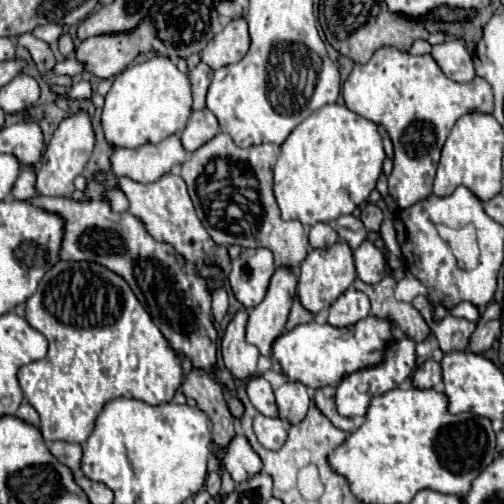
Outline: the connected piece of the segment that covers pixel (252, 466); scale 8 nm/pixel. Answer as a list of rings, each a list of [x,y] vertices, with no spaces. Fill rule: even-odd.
[[[235,436],[233,442],[227,448],[227,454],[223,458],[227,472],[231,474],[231,478],[241,484],[243,480],[247,480],[247,476],[255,476],[255,472],[263,470],[263,464],[259,460],[259,456],[253,452],[253,448],[249,446],[245,436]]]

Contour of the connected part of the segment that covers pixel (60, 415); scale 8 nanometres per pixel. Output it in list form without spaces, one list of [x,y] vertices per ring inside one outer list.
[[[57,262],[51,270],[47,270],[47,274],[43,276],[43,280],[39,282],[37,286],[37,292],[27,300],[27,312],[25,312],[25,320],[35,328],[39,330],[47,340],[49,340],[49,352],[43,360],[37,360],[37,362],[31,362],[31,364],[25,364],[19,368],[19,386],[23,390],[23,396],[27,398],[27,402],[37,410],[37,414],[41,416],[41,434],[45,438],[45,442],[51,442],[51,440],[63,440],[63,442],[75,442],[75,444],[81,444],[89,438],[89,434],[93,432],[93,424],[95,424],[95,418],[97,414],[101,412],[101,408],[105,406],[105,402],[113,400],[113,398],[135,398],[135,400],[141,400],[149,406],[159,406],[159,404],[165,404],[165,402],[171,402],[173,400],[173,394],[175,390],[179,388],[181,384],[181,378],[183,378],[183,370],[181,370],[181,364],[179,364],[179,358],[175,356],[175,352],[171,352],[171,348],[167,346],[167,340],[163,338],[163,334],[159,332],[159,328],[151,322],[149,314],[143,310],[143,306],[139,304],[139,300],[135,298],[135,294],[131,292],[131,288],[127,286],[127,282],[117,276],[115,272],[107,270],[105,266],[101,264],[95,264],[95,262]]]

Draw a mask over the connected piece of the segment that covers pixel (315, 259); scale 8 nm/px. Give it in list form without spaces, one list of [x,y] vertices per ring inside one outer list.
[[[337,242],[329,248],[311,250],[299,266],[299,284],[297,284],[299,302],[311,314],[319,314],[321,310],[329,310],[329,306],[353,284],[355,276],[357,274],[355,274],[355,266],[353,266],[353,252],[347,244]]]

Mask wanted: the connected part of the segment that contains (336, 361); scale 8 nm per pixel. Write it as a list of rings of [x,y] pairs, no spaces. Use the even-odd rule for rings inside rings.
[[[367,316],[349,328],[335,328],[331,324],[307,322],[307,324],[295,326],[293,330],[287,330],[279,338],[275,338],[275,342],[271,346],[271,356],[275,362],[281,364],[281,372],[285,374],[285,378],[289,382],[299,382],[299,384],[305,384],[307,388],[337,386],[347,374],[357,372],[359,368],[377,364],[383,358],[383,348],[389,340],[391,340],[391,324],[387,320],[379,320],[375,316]]]

